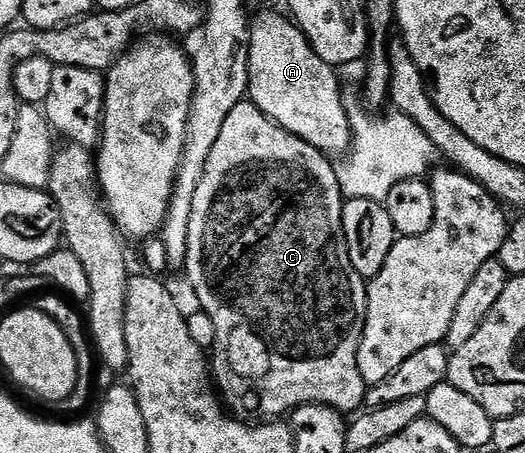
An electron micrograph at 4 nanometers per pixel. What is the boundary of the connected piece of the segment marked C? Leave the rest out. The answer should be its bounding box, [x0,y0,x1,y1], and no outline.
[184,100,368,420]

